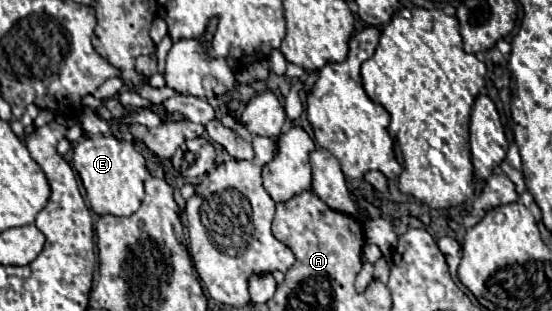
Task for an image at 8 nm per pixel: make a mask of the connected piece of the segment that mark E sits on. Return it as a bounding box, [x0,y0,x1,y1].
[73,135,149,215]

